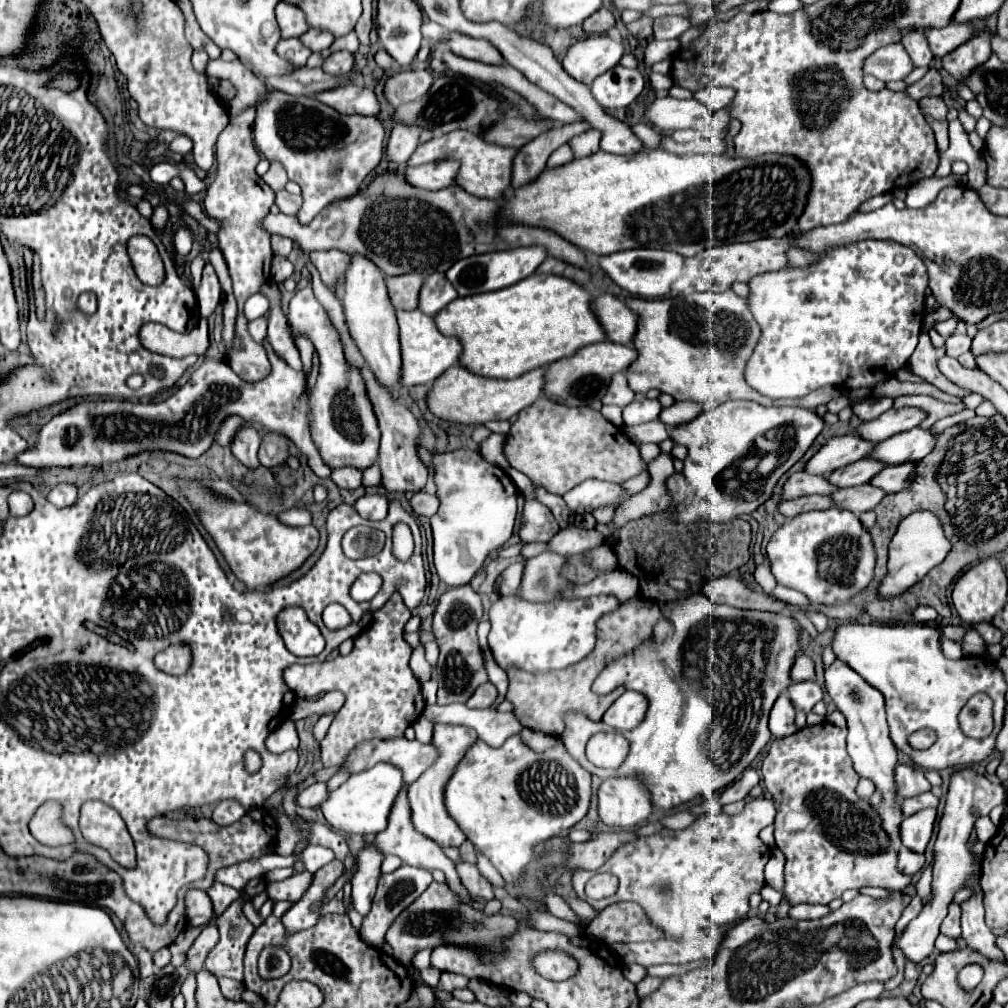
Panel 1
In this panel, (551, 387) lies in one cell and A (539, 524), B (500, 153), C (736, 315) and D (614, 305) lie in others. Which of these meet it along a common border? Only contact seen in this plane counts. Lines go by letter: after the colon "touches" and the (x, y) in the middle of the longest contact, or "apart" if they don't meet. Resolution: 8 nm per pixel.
A: apart
B: apart
C: touches (636, 359)
D: touches (618, 342)

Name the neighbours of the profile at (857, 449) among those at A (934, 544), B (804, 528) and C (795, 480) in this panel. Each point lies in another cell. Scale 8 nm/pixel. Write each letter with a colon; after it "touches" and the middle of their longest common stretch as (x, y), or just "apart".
A: apart
B: apart
C: touches (814, 473)

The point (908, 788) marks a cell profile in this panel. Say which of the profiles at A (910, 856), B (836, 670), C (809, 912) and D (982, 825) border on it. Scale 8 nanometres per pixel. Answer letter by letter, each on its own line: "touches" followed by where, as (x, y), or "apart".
A: apart
B: touches (895, 783)
C: apart
D: apart

